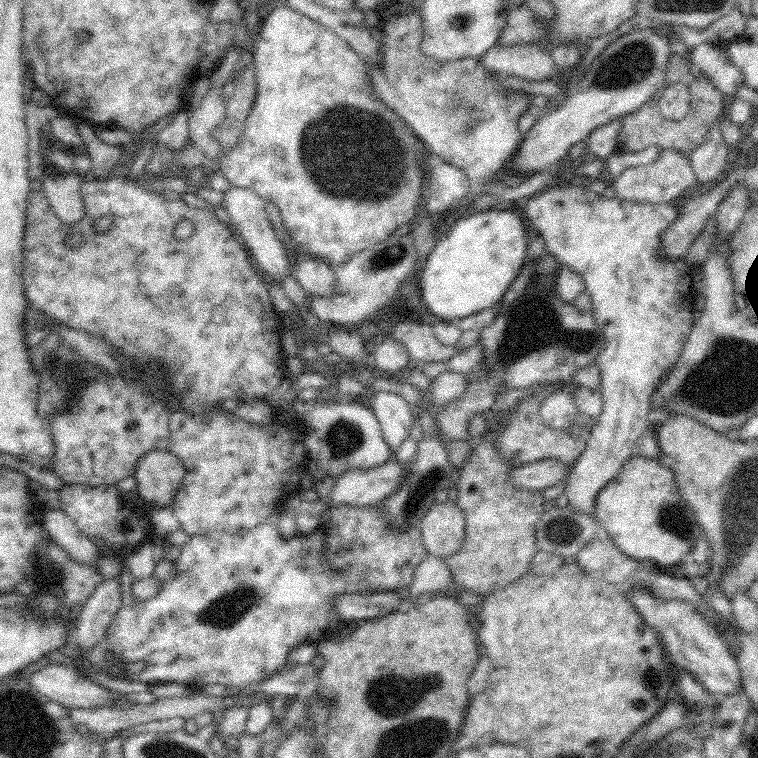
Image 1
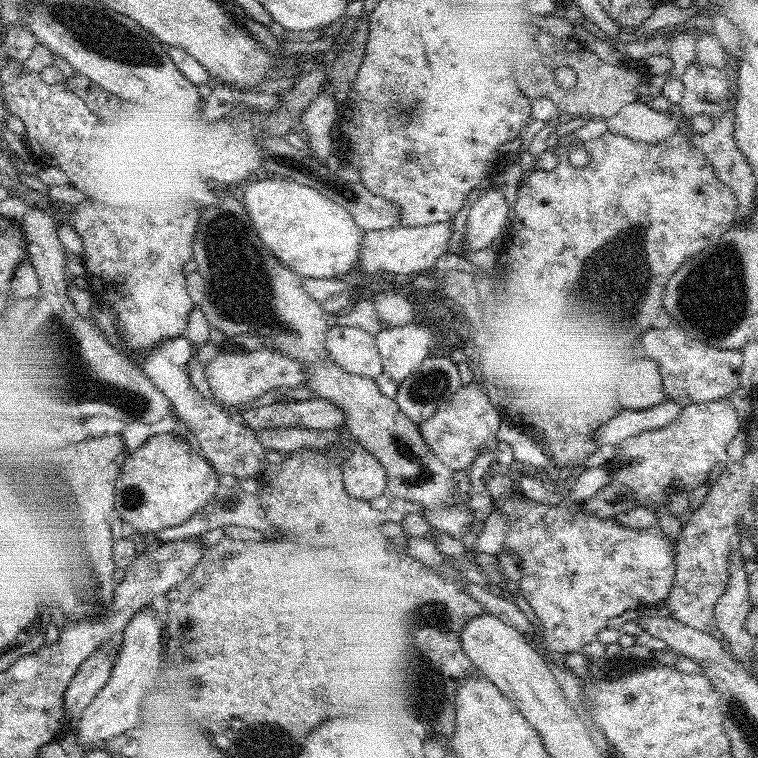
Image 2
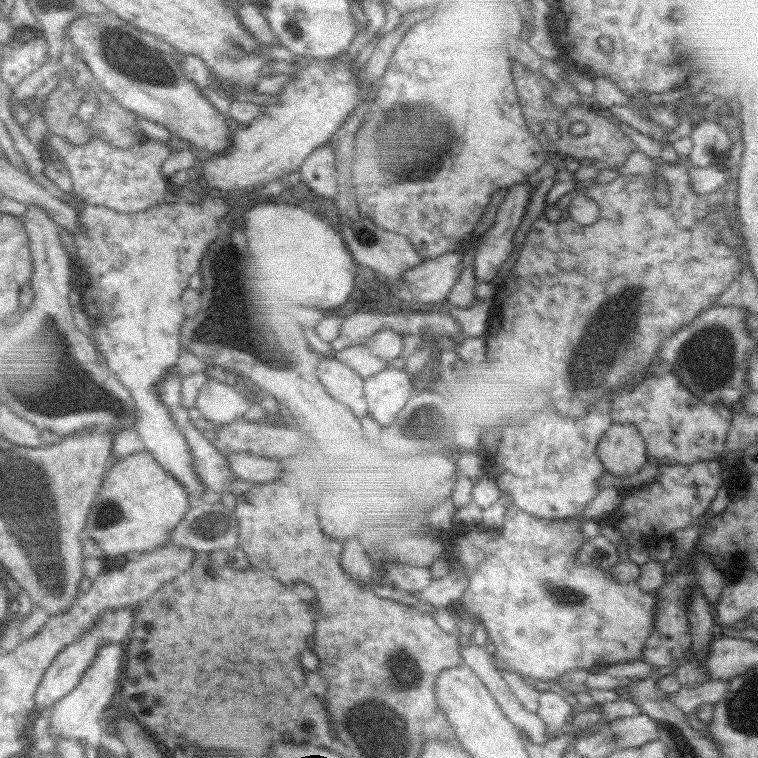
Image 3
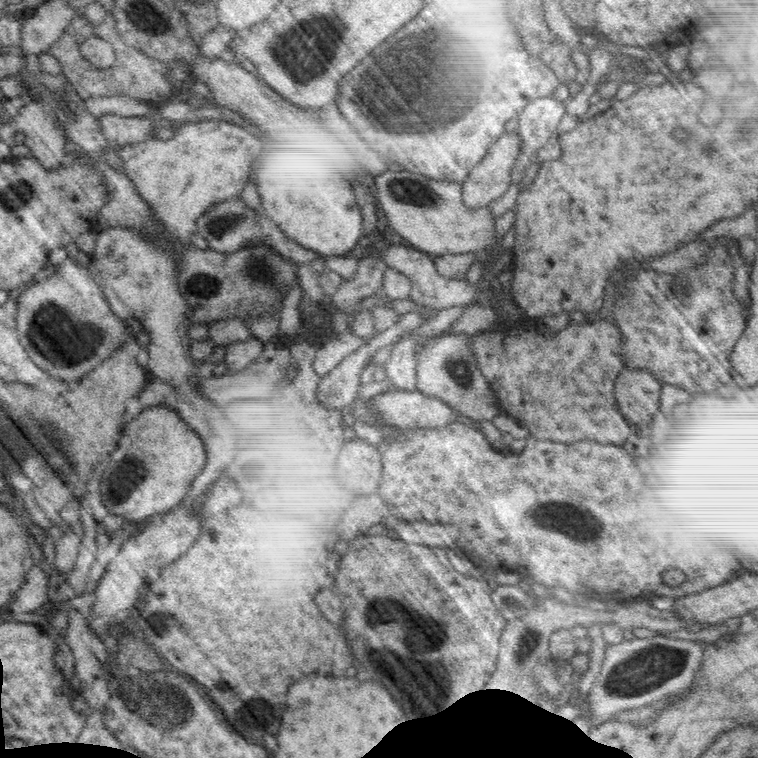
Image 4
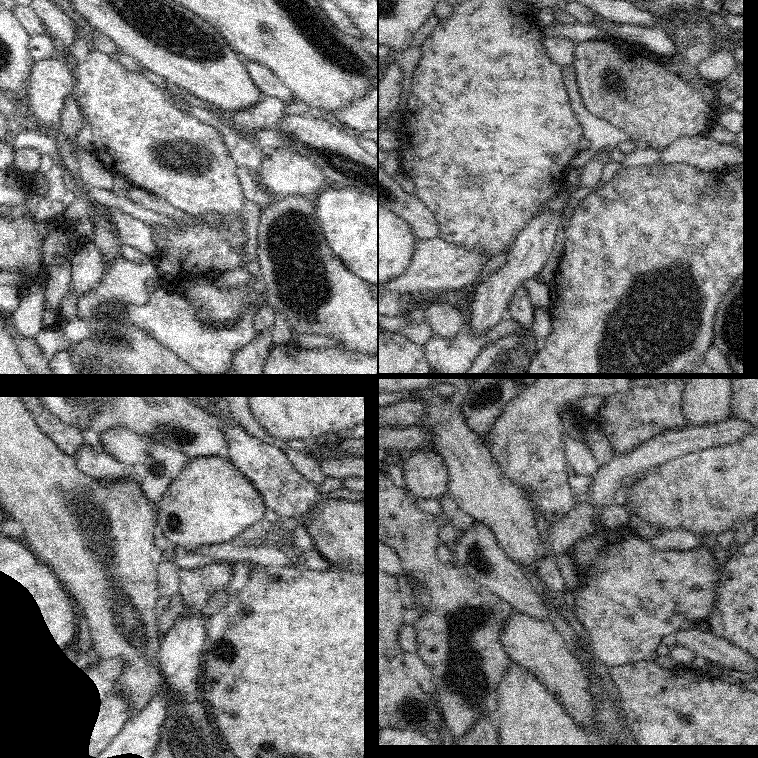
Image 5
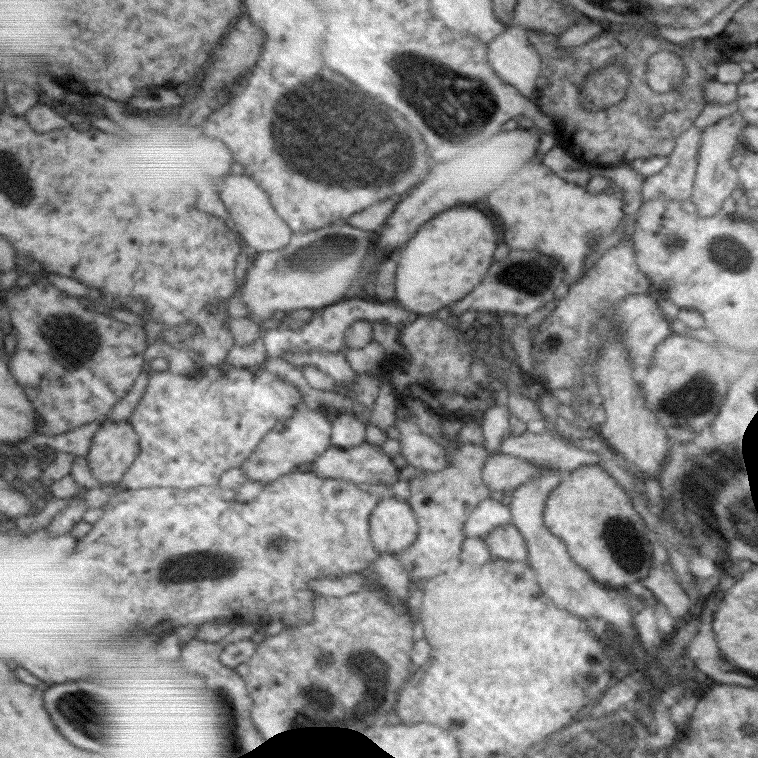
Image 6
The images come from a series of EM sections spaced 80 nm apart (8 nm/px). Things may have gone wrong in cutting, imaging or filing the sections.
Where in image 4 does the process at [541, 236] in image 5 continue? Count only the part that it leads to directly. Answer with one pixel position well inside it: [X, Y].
[537, 123]

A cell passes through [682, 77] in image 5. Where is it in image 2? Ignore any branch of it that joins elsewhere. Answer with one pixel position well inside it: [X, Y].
[604, 89]

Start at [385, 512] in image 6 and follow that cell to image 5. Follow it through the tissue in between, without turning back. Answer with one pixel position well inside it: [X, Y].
[426, 474]

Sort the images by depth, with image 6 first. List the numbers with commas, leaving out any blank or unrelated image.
6, 4, 1, 3, 2, 5

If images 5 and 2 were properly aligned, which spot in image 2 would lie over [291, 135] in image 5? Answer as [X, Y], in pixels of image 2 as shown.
[223, 130]

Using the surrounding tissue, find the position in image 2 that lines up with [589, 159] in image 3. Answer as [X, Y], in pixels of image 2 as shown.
[577, 106]

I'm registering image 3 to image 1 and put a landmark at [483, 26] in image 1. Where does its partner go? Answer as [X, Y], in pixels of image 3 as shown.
[275, 18]

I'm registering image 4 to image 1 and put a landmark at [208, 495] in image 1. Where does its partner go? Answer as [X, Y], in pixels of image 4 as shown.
[595, 411]

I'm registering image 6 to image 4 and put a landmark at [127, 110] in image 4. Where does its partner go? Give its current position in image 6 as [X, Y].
[625, 169]

